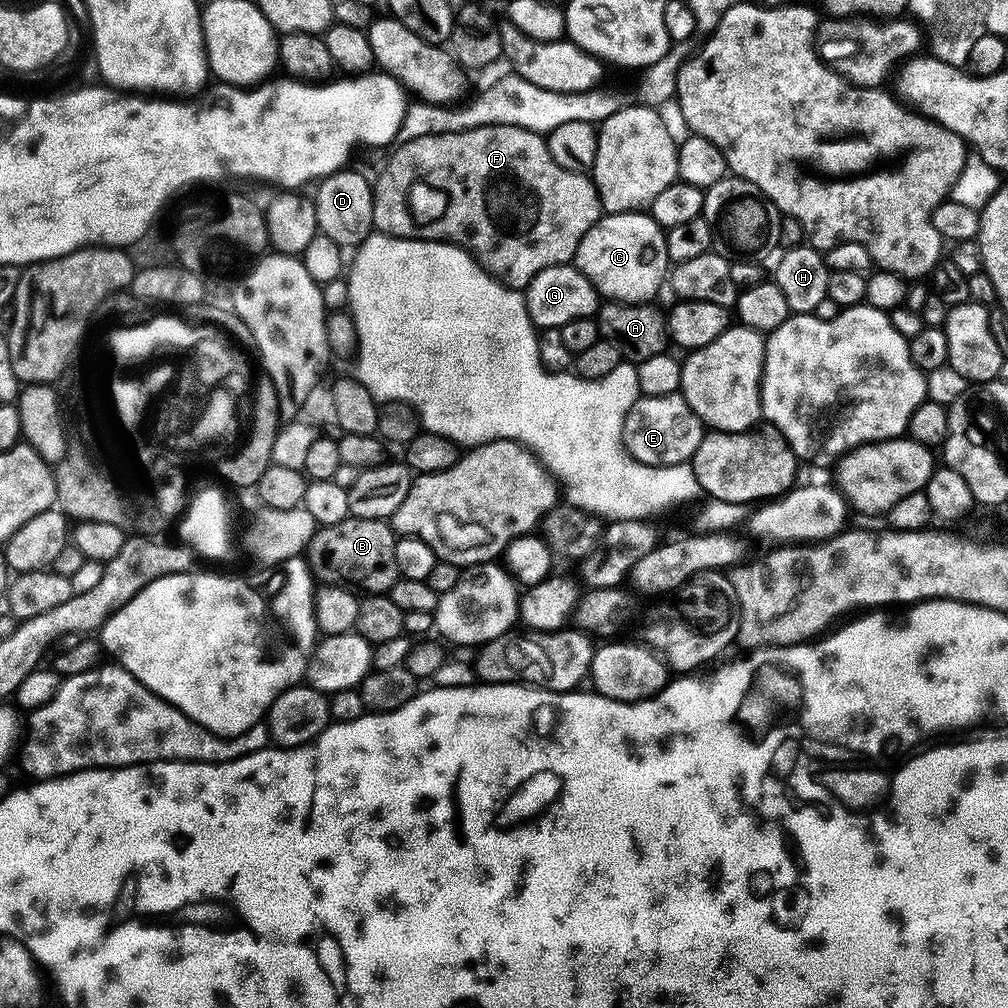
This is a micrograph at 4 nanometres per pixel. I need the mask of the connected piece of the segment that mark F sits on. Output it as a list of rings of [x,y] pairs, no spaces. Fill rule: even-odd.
[[[487,124],[481,128],[475,128],[474,130],[462,130],[461,132],[447,132],[446,134],[426,134],[422,138],[414,138],[410,142],[400,144],[397,147],[397,152],[393,154],[392,161],[385,166],[380,172],[380,177],[375,177],[374,187],[372,189],[372,197],[374,198],[374,228],[375,231],[384,232],[387,236],[401,236],[407,240],[439,240],[446,244],[455,244],[458,248],[463,248],[464,251],[472,255],[472,259],[480,265],[484,271],[501,284],[505,284],[507,288],[515,288],[517,290],[527,289],[528,283],[542,270],[546,270],[550,266],[558,266],[559,264],[572,264],[576,258],[576,251],[578,250],[578,242],[582,242],[584,235],[595,226],[602,215],[602,209],[600,206],[600,195],[596,189],[596,185],[592,183],[591,179],[583,172],[575,172],[574,170],[566,170],[562,166],[558,166],[558,162],[554,162],[554,158],[550,158],[550,150],[548,149],[547,139],[541,133],[531,132],[525,128],[519,128],[516,124]]]

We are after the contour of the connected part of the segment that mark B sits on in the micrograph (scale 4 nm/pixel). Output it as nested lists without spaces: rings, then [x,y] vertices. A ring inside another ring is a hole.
[[[349,515],[347,520],[334,522],[317,527],[312,535],[312,541],[306,549],[306,559],[317,581],[328,586],[347,586],[359,590],[364,594],[388,594],[395,584],[402,579],[398,570],[398,557],[395,554],[397,533],[393,532],[388,520],[375,520],[374,518],[358,518]]]

